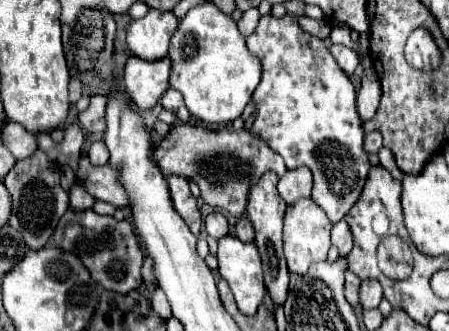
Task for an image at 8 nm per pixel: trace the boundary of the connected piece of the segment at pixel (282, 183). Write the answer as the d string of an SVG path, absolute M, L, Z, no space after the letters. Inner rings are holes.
M301 167L301 169L293 169L287 171L281 179L279 179L279 195L291 205L299 199L309 199L311 197L311 189L313 189L313 177L309 173L309 169Z

